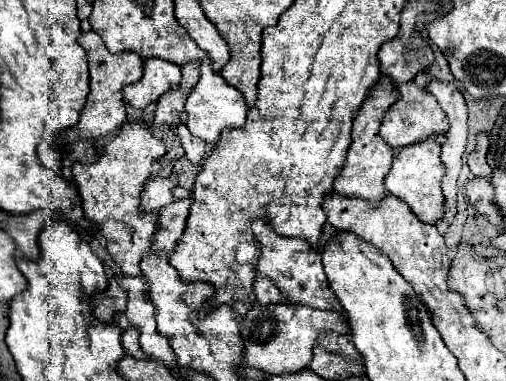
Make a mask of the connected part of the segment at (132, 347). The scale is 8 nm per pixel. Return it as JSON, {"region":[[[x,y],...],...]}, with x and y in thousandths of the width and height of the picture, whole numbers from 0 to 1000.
{"region":[[[255,856],[243,882],[239,882],[243,913],[255,934],[263,934],[267,945],[294,945],[294,934],[275,913],[275,866],[267,856]]]}

